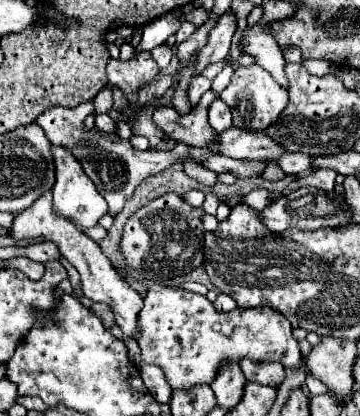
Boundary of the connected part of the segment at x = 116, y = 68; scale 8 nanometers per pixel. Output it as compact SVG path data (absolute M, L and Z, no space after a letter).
M142 51L128 62L109 60L106 64L108 82L116 84L124 94L136 92L142 86L154 82L158 72L160 70L158 70L156 62L152 60L150 51Z

